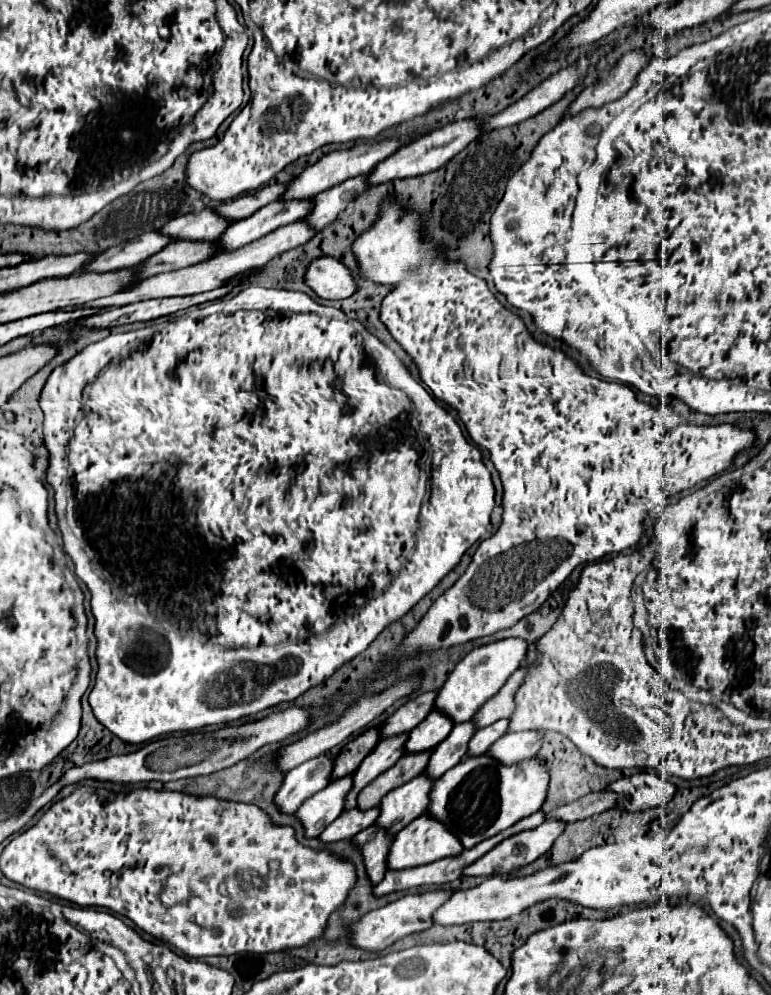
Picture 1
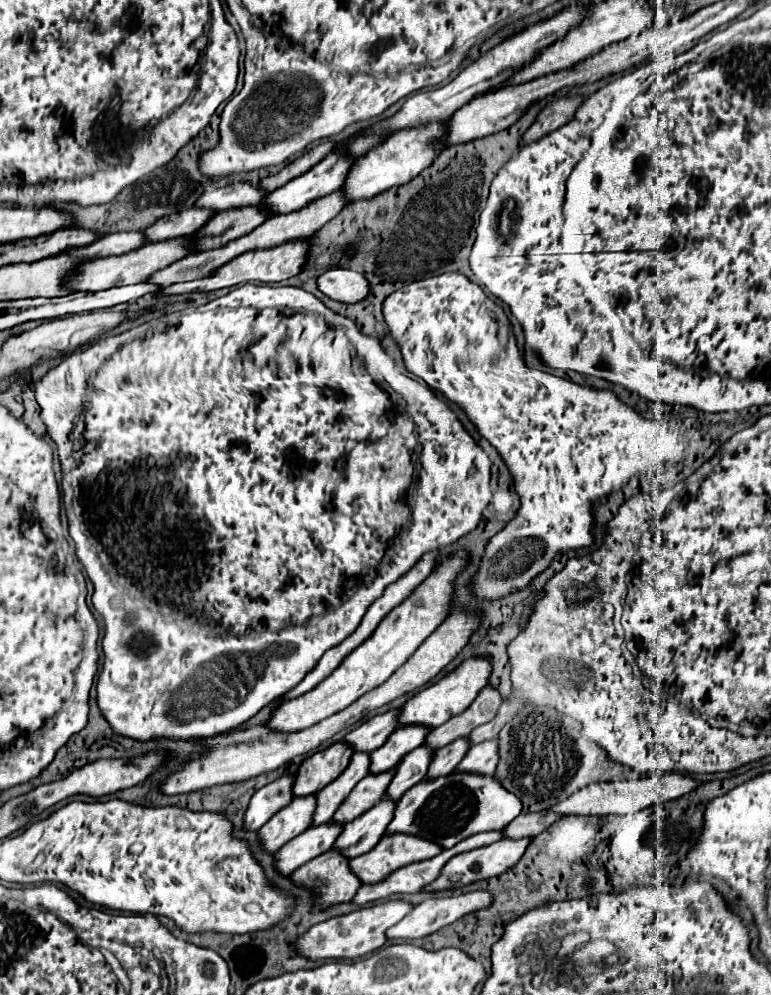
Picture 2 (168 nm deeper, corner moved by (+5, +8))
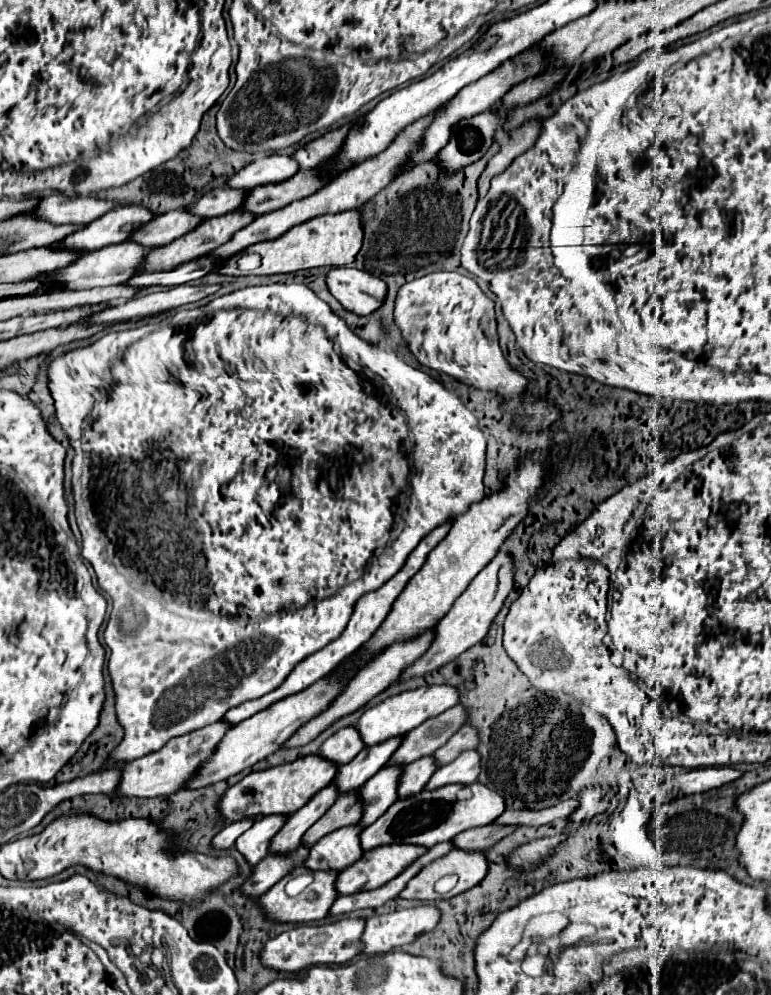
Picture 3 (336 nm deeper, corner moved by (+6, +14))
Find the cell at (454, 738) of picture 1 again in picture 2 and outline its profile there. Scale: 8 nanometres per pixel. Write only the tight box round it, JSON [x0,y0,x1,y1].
[385,746,433,800]

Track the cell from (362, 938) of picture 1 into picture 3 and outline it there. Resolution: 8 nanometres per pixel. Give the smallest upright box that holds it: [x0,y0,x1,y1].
[262,918,366,972]

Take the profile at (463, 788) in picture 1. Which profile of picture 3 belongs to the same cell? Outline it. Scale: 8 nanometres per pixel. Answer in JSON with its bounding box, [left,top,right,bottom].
[362,782,504,850]

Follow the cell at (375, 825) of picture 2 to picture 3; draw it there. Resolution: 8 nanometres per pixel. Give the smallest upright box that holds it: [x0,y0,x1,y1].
[304,826,362,870]

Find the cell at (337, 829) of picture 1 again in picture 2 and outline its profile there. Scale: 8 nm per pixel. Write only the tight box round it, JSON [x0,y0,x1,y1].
[273,824,343,876]

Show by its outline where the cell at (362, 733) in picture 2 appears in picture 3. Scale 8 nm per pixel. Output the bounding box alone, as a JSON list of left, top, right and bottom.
[320,726,366,764]

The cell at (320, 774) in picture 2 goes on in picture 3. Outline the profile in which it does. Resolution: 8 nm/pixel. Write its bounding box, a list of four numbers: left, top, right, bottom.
[222,754,338,822]

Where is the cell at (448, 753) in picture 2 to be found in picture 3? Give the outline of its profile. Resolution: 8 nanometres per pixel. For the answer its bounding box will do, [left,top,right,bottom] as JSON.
[398,756,438,798]

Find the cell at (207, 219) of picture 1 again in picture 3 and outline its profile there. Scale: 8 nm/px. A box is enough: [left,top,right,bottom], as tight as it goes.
[228,154,298,190]

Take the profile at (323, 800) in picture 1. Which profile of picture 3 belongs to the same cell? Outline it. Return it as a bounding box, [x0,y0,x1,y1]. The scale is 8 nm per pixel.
[236,816,288,866]

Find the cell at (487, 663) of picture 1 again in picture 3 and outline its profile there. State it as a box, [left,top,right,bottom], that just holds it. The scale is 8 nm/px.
[356,684,458,746]

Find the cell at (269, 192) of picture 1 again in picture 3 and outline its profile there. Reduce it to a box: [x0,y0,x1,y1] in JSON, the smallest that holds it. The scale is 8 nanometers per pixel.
[292,126,350,170]

